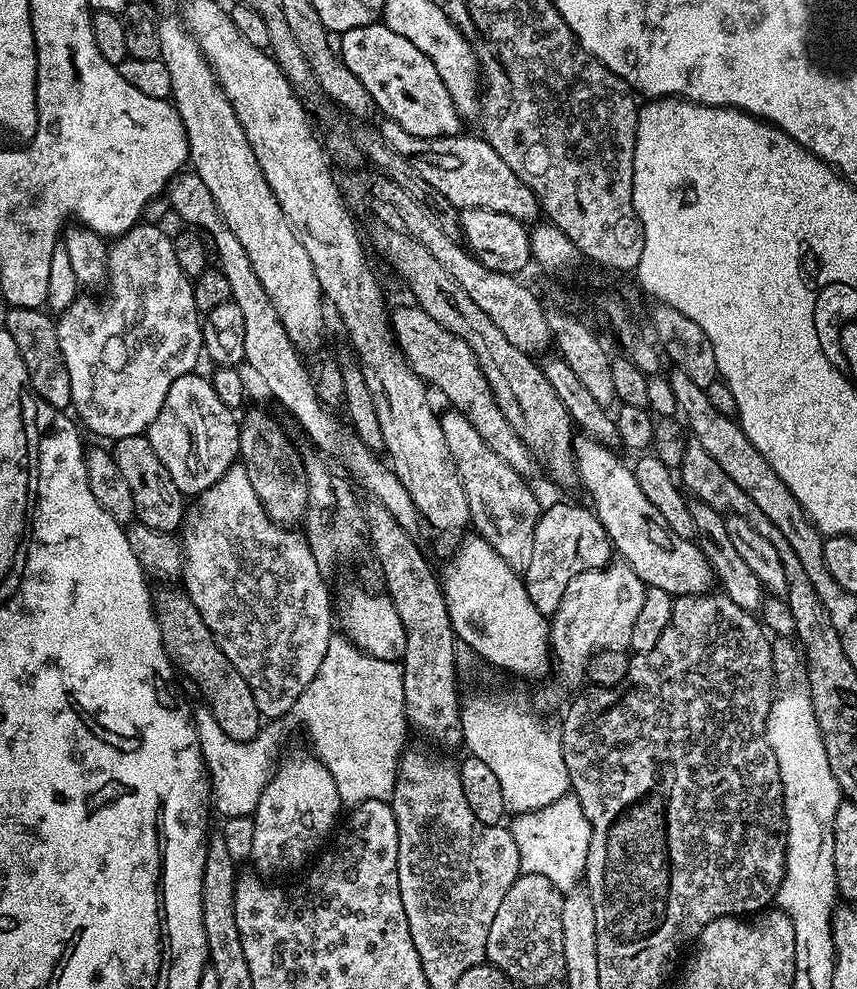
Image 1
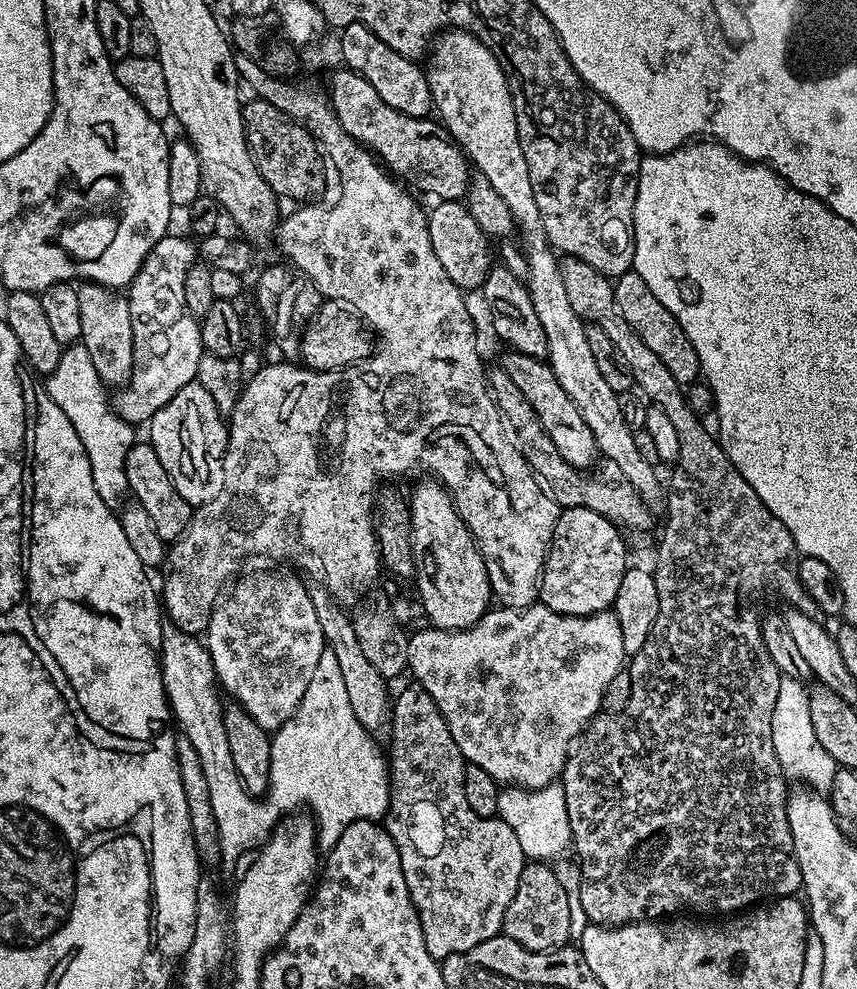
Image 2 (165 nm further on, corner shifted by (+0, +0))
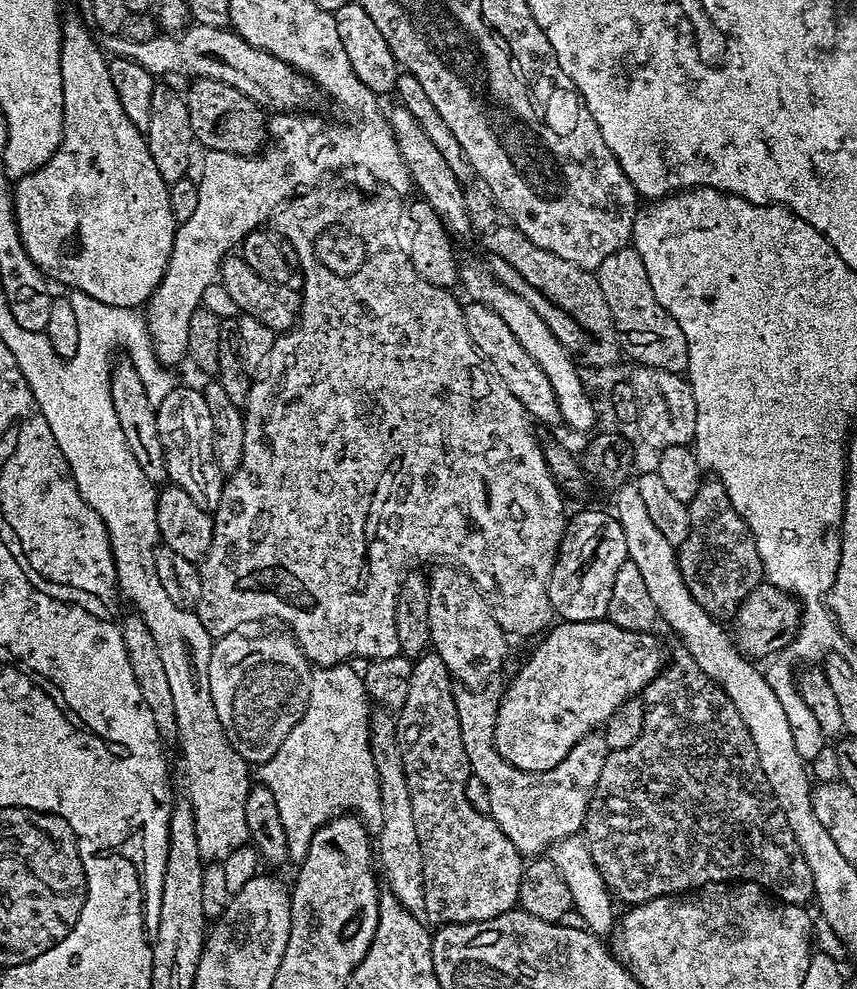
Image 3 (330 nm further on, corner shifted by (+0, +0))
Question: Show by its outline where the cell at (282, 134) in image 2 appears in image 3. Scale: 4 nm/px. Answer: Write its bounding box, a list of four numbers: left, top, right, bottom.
[184,79,266,156]

